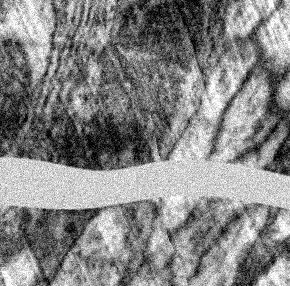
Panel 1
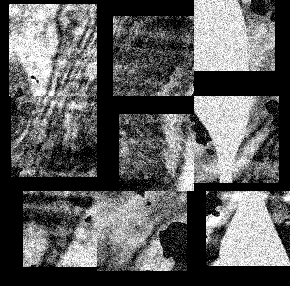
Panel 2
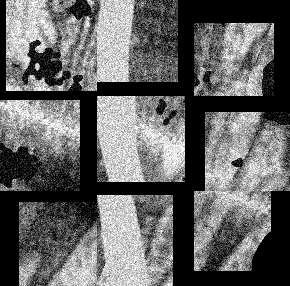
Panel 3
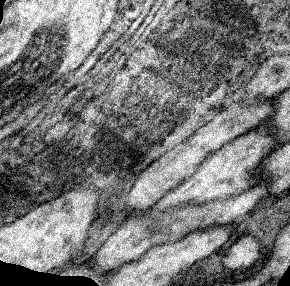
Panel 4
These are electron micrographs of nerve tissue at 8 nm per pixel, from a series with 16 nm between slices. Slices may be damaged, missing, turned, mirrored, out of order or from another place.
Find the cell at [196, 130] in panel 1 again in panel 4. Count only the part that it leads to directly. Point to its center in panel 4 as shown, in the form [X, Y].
[181, 161]

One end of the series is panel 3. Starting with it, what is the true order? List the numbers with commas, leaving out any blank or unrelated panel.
3, 4, 2, 1

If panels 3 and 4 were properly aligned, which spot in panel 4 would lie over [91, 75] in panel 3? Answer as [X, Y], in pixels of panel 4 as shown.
[116, 71]

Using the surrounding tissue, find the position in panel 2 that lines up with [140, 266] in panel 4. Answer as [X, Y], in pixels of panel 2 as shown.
[150, 251]

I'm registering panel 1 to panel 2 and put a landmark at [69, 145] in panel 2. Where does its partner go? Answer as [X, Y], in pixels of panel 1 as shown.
[82, 128]

